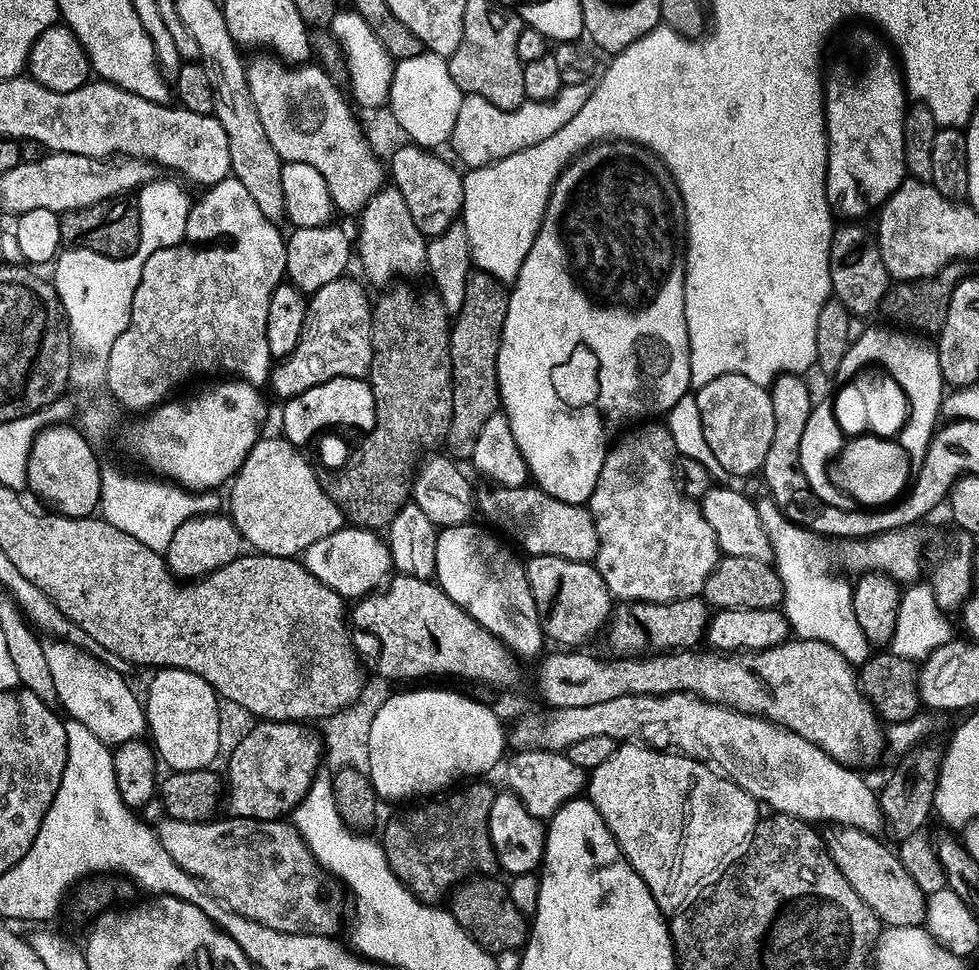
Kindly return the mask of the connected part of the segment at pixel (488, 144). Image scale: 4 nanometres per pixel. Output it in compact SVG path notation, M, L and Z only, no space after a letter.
M591 83L565 84L552 99L525 99L517 108L499 108L494 106L494 102L486 102L486 98L481 96L465 95L458 110L458 118L454 121L450 141L450 148L456 151L455 159L461 165L464 163L465 169L481 168L510 154L518 154L518 150L526 150L526 146L534 146L534 142L542 142L542 138L550 138L550 134L558 134L558 130L562 130L562 126L566 126L566 122L570 122L570 118L574 118L578 110L582 110L592 89Z

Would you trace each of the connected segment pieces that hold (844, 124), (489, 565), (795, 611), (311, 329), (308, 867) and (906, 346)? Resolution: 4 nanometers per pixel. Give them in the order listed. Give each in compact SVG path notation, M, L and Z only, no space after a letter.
M860 26L857 32L849 34L848 52L856 57L853 60L838 61L829 72L827 69L826 79L823 81L824 122L828 126L826 194L828 204L837 217L864 218L860 216L866 215L868 208L879 209L906 179L903 122L910 100L906 95L904 74L897 57L871 27Z
M469 522L437 531L435 583L456 605L466 610L470 618L497 636L513 656L539 657L545 651L546 637L530 590L527 567L484 528Z
M757 499L755 505L758 510L758 518L762 518L762 526L772 542L774 567L784 587L782 611L788 619L789 629L799 639L817 640L818 642L826 642L830 646L834 646L834 650L838 650L838 654L842 654L842 658L849 660L853 666L863 664L870 655L870 645L866 634L862 634L862 626L858 626L858 618L854 618L852 584L849 581L844 581L843 578L845 579L845 577L843 575L840 575L841 577L832 576L831 570L828 569L827 558L815 548L815 544L818 543L817 537L809 532L807 528L794 524L791 520L784 517L783 512L776 507L772 499Z
M345 274L334 282L328 282L318 291L307 297L308 309L306 322L302 322L302 334L298 338L298 346L289 356L283 357L273 367L270 377L270 388L280 395L280 398L297 396L322 382L330 382L343 376L367 377L372 371L372 304L370 296L364 293L365 285L351 280L351 275Z
M165 817L156 828L163 849L178 866L195 877L225 907L243 917L258 921L268 929L286 933L315 932L319 936L335 935L340 916L334 905L322 898L323 869L313 858L303 836L286 820L254 820L225 817L192 823Z
M895 327L888 328L868 328L864 333L857 335L852 341L852 345L846 350L846 358L842 358L842 366L838 366L838 370L854 370L852 362L858 360L904 360L904 372L902 372L902 364L892 364L892 370L886 374L888 384L892 384L890 380L898 380L904 376L906 386L908 386L908 404L916 404L920 406L920 412L928 412L928 418L920 418L920 422L914 422L914 418L908 414L908 420L904 422L902 430L896 434L896 444L898 446L912 446L912 454L916 456L916 465L922 466L924 455L928 449L928 444L932 440L932 433L938 427L938 417L940 416L940 401L946 395L946 385L944 376L940 372L940 363L938 362L938 354L935 347L931 343L928 344L927 339L921 338L916 334L909 334L904 330L897 330Z

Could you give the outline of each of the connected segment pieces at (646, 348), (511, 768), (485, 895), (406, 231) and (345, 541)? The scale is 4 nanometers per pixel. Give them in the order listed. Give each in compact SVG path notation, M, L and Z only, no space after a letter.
M609 140L592 145L564 167L563 174L552 187L540 223L540 232L534 238L530 254L526 254L508 292L506 322L498 350L498 386L502 411L510 422L510 430L514 430L514 442L518 442L518 450L522 450L529 477L534 481L535 487L550 494L555 500L587 505L602 471L603 460L607 458L610 445L617 439L616 431L624 427L627 429L649 418L659 417L656 416L659 412L660 415L666 414L675 406L678 398L689 395L692 371L684 309L685 259L684 200L680 197L680 191L671 172L659 156L630 140Z
M527 748L517 753L508 764L507 787L521 800L530 816L536 816L543 822L547 821L562 805L577 799L585 791L585 769L574 766L574 762L570 762L570 758L564 752L551 752L548 748Z
M469 879L451 893L452 917L462 925L468 935L482 945L487 952L499 954L506 950L520 950L528 942L530 920L518 910L508 893L508 884L500 880Z
M385 186L375 192L366 206L359 213L360 248L358 244L358 260L368 275L367 283L388 286L397 279L416 276L425 271L428 259L426 250L428 240L414 226L414 218L410 218L410 209L406 206L406 198L402 198L395 186Z
M345 526L334 534L326 534L326 538L318 538L318 542L302 553L304 569L339 596L363 598L377 591L394 572L387 543L376 536L379 535L375 531L355 526Z

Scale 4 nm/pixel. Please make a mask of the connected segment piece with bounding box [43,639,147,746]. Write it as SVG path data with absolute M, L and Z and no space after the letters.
M46 640L44 656L54 680L57 703L96 738L109 746L139 739L147 731L145 707L130 690L125 678L112 666L86 654L76 645L64 640Z

